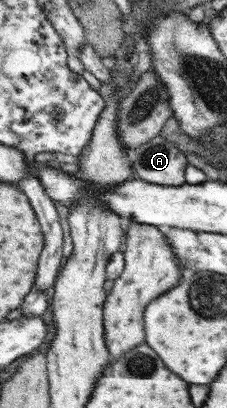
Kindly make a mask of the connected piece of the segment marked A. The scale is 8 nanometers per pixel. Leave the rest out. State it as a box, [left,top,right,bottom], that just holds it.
[132,136,188,186]

